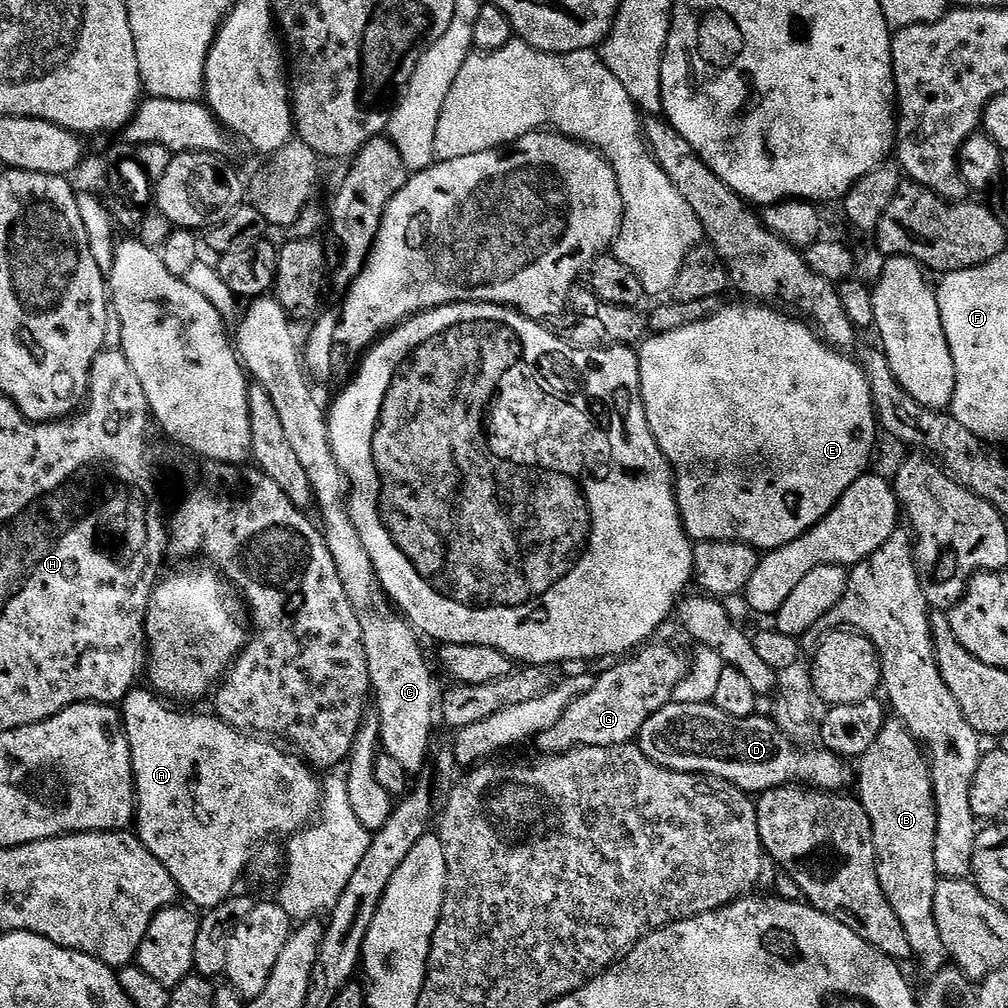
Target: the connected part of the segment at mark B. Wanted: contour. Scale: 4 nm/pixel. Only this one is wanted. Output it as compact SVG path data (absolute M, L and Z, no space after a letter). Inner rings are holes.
M892 718L885 723L874 746L859 757L858 764L858 799L870 818L882 894L886 894L886 902L890 902L894 914L898 914L898 922L902 922L902 930L906 930L914 960L925 968L925 973L938 972L949 963L950 957L934 918L938 879L934 866L936 803L927 755L908 733L904 722Z

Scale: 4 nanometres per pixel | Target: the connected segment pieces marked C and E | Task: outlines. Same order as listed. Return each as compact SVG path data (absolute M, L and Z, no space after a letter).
M257 298L247 305L246 311L239 317L235 329L237 332L234 332L234 347L247 375L260 384L266 394L270 394L286 438L295 456L301 460L306 478L310 478L315 503L320 503L320 512L324 515L324 541L334 558L334 566L338 566L338 578L342 578L342 586L346 586L346 594L362 626L362 642L372 683L371 695L374 697L374 708L380 711L378 740L384 743L383 751L397 760L402 770L416 774L423 770L428 760L432 723L438 720L436 680L420 649L421 637L417 629L399 611L390 607L380 579L376 577L374 562L370 562L370 556L362 546L362 538L358 538L358 530L354 530L354 522L348 513L350 485L344 469L338 466L332 453L325 409L320 409L315 394L308 389L309 377L302 363L302 348L296 345L291 323L293 321L288 313L275 299Z
M740 302L744 304L732 304L721 307L720 311L715 312L710 318L706 318L702 322L694 322L682 326L678 330L670 330L669 332L661 332L652 334L647 337L639 345L638 355L640 358L640 393L642 394L642 402L646 410L646 422L650 426L650 430L654 434L654 438L658 442L658 446L662 450L662 454L668 460L669 467L672 468L672 475L676 485L676 505L680 511L680 517L684 523L684 534L689 540L699 542L701 540L733 540L735 544L749 544L751 548L757 550L769 550L786 546L787 543L793 542L804 532L809 532L821 519L823 519L837 502L846 494L846 490L859 476L869 471L868 463L872 460L872 451L876 448L876 432L878 433L878 421L876 418L876 407L872 401L872 391L870 390L870 382L868 381L867 371L855 359L852 360L851 355L845 354L843 351L837 350L824 343L819 335L803 319L793 318L787 311L777 310L772 306L765 306L755 302Z

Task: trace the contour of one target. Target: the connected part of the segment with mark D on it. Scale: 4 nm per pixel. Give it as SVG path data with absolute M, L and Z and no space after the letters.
M671 703L665 706L662 710L658 710L658 714L654 714L648 720L646 726L642 728L638 737L638 746L642 750L642 754L646 754L646 758L650 758L654 762L658 762L658 766L669 768L670 770L678 770L679 772L699 772L701 776L716 776L719 780L725 780L734 785L735 788L742 789L743 792L749 794L759 794L762 792L769 792L775 788L787 788L789 786L807 786L813 790L827 792L829 794L840 794L845 791L844 788L848 783L853 783L854 772L847 768L845 757L836 756L827 750L819 750L820 752L808 752L812 750L805 750L801 745L793 743L785 736L775 719L769 718L768 720L763 714L754 716L747 716L746 718L734 718L730 714L726 714L722 710L718 710L713 703L706 704L678 704Z

